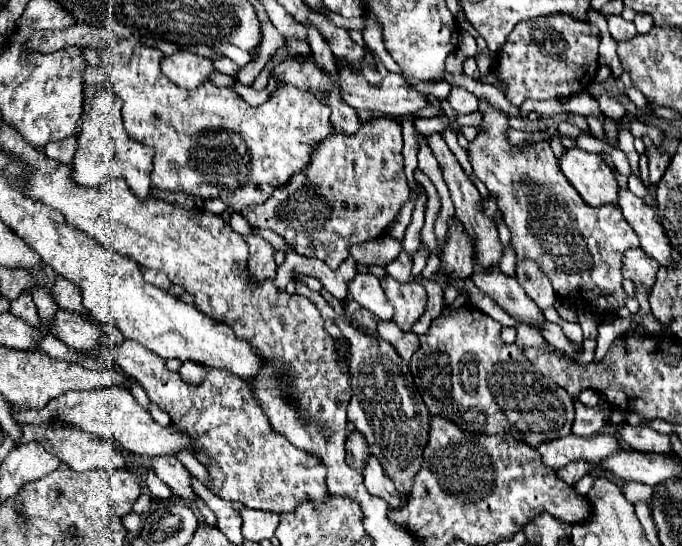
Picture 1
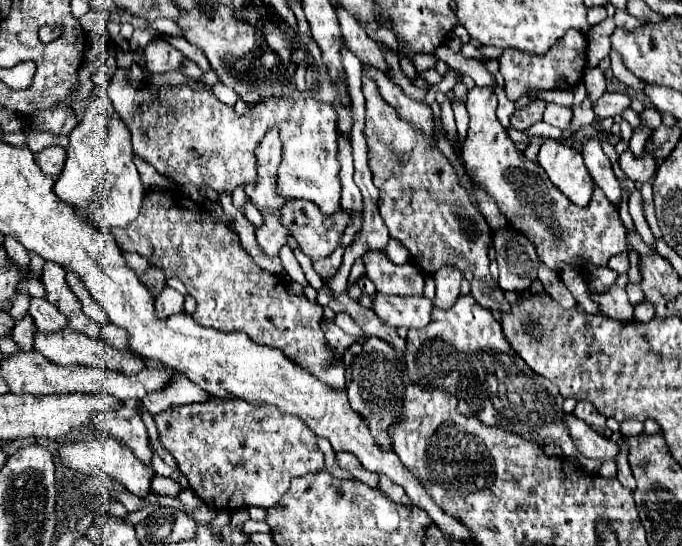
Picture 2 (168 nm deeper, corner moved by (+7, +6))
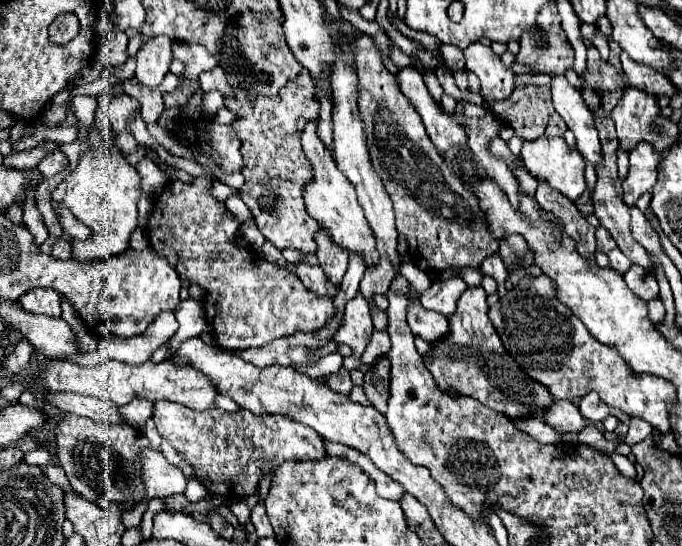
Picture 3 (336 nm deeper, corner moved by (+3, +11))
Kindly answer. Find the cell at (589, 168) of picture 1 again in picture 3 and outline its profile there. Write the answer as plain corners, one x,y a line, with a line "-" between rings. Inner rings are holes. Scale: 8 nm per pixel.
544,135
534,141
524,141
520,157
532,177
548,181
552,185
552,189
560,191
570,201
576,201
576,197
580,197
580,193
584,193
584,189
586,189
586,179
584,179
586,161
584,161
584,157
580,157
580,151
576,147
570,147
562,137
546,137

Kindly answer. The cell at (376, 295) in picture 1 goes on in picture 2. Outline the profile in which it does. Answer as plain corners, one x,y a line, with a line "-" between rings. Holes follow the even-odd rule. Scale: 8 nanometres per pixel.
374,294
374,312
394,328
424,328
430,324
432,302
424,296

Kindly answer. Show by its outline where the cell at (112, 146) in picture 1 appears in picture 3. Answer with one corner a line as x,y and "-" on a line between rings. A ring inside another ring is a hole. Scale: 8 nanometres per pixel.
96,119
88,127
90,149
80,155
74,171
52,193
52,197
58,203
64,203
76,215
76,219
88,225
94,233
94,237
88,237
86,241
72,243
72,255
76,261
86,263
124,253
128,249
130,233
138,227
138,201
142,195
142,177
136,171
136,167
128,163
126,155
118,147
108,145
108,141
116,137
118,135
110,127
100,127
100,121

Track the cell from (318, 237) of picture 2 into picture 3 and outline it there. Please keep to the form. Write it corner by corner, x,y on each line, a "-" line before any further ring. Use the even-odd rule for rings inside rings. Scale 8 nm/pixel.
320,227
320,233
316,233
316,245
318,265
326,271
332,283
340,283
348,269
348,253
344,253
340,245
332,245
332,237
328,237
328,231
324,227

